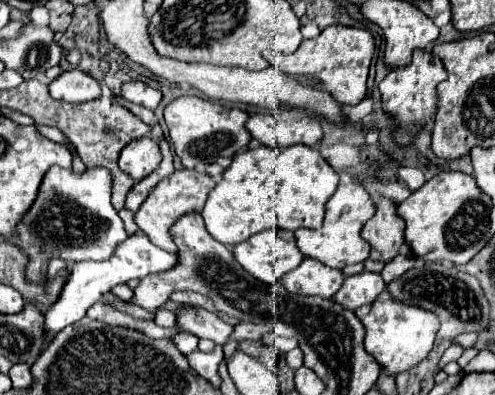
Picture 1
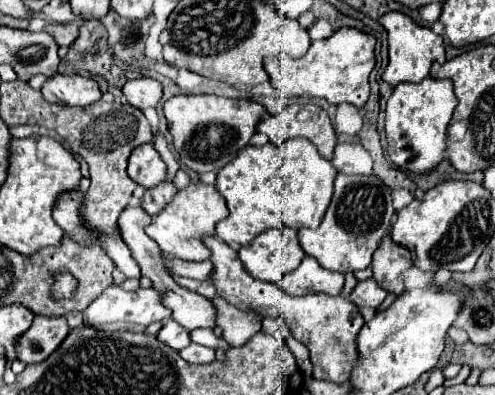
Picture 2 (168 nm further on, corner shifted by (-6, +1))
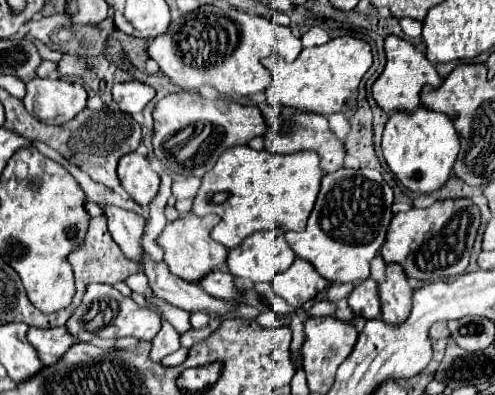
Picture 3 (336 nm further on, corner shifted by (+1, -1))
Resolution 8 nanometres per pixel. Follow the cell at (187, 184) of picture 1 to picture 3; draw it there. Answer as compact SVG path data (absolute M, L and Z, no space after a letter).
M192 211L186 215L180 215L176 221L166 223L164 231L158 235L156 243L164 249L164 263L168 265L168 269L178 275L180 279L186 279L190 283L196 283L198 279L202 279L208 271L218 269L224 261L228 251L210 239L210 231L214 225L218 225L220 219L216 215L204 215L198 217Z

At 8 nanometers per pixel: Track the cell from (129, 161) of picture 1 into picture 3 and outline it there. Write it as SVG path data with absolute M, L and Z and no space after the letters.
M136 151L120 159L118 177L122 187L140 205L148 205L158 193L158 185L160 185L158 173L154 173L148 159Z

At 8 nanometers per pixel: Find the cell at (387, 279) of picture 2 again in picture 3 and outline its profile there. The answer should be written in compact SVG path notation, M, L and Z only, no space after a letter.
M386 263L386 279L378 283L378 299L386 323L402 323L410 315L412 287L398 263Z

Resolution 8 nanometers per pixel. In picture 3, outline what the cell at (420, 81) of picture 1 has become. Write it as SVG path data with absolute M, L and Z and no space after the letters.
M418 105L414 111L392 111L382 137L382 153L390 171L414 193L432 193L444 185L452 173L452 163L460 151L460 139L448 115Z

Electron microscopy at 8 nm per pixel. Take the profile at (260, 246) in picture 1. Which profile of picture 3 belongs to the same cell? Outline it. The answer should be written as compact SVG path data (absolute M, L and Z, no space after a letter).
M272 229L272 231L260 231L244 239L244 243L236 249L230 249L228 253L228 267L230 273L246 283L262 283L262 281L272 281L278 273L286 271L296 259L296 253L290 249L290 245L284 239L282 229Z

